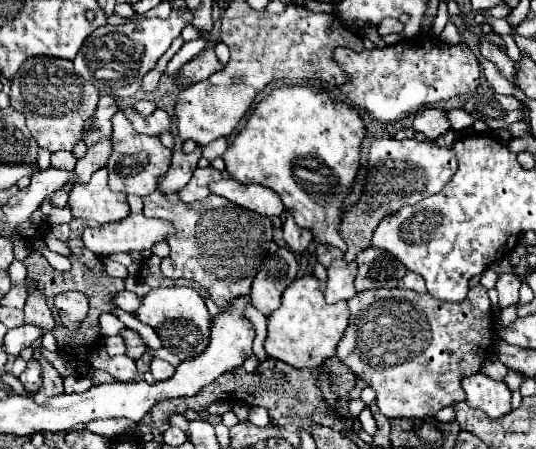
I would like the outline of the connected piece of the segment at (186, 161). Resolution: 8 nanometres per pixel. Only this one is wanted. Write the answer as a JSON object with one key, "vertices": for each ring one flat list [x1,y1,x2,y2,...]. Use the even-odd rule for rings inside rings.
{"vertices":[[196,149,192,153,174,151,172,153,172,163,170,163,168,171,158,177,156,191,162,193,162,195,170,195,170,193,180,191,190,181,190,175,196,169,196,163,198,163,200,157,202,157,200,149]]}

